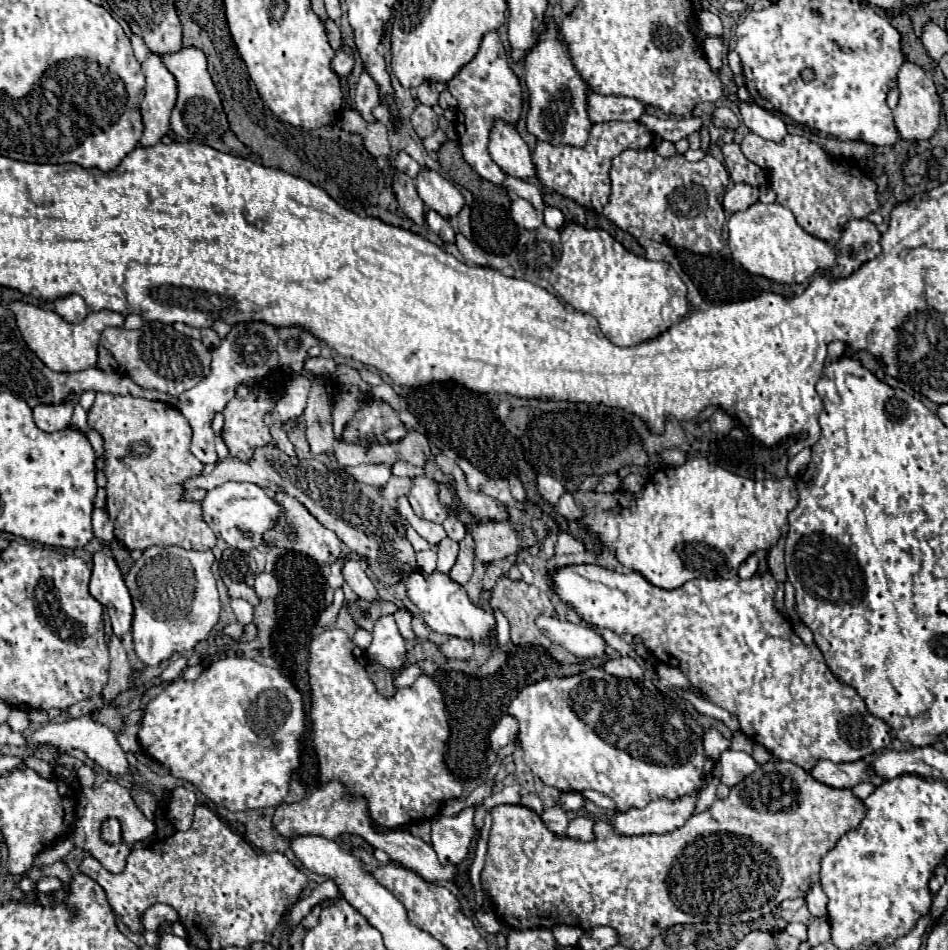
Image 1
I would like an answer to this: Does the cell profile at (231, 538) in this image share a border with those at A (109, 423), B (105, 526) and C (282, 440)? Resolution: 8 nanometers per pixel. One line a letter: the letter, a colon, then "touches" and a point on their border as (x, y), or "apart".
A: touches (207, 522)
B: apart
C: apart

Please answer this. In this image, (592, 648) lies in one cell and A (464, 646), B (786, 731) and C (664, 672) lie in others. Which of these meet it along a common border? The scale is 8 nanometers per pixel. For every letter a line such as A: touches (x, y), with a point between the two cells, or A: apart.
A: apart
B: touches (589, 625)
C: apart

